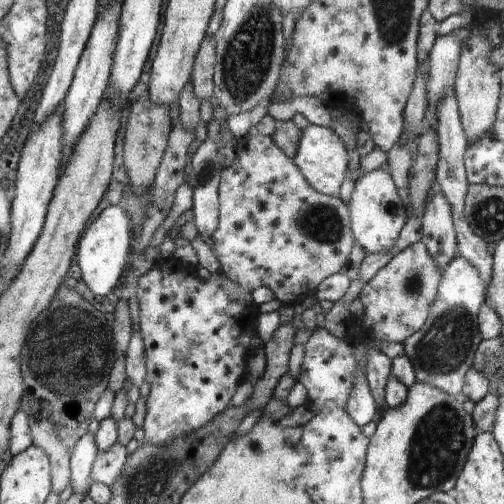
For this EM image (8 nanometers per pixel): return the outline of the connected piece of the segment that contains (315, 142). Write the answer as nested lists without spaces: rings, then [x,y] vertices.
[[[320,125],[306,127],[302,130],[302,138],[299,140],[298,154],[294,155],[292,159],[306,180],[312,184],[312,188],[316,188],[325,195],[338,196],[338,190],[346,176],[348,154],[346,154],[342,140],[334,134],[332,129]]]

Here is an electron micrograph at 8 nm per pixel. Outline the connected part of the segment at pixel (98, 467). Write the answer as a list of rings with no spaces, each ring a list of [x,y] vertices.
[[[118,441],[107,451],[97,451],[90,473],[91,482],[102,483],[111,488],[120,476],[128,455],[125,446]]]

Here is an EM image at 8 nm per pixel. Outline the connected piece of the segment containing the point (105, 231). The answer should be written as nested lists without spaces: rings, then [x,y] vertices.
[[[110,205],[92,222],[79,242],[77,263],[83,272],[83,279],[93,293],[103,298],[118,284],[120,276],[125,274],[124,266],[128,250],[130,250],[130,220],[120,206]]]

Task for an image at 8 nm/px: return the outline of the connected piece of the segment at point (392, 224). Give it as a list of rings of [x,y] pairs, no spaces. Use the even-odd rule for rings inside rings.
[[[382,168],[370,171],[355,181],[350,195],[352,232],[355,233],[357,244],[368,253],[378,254],[394,250],[404,224],[407,224],[406,208],[392,179],[393,177]]]

